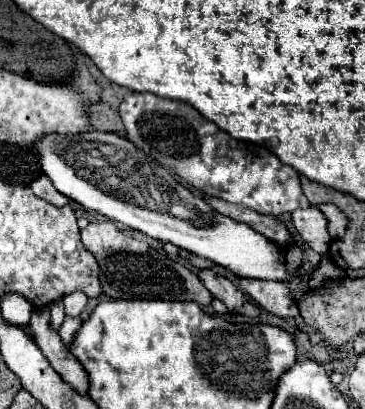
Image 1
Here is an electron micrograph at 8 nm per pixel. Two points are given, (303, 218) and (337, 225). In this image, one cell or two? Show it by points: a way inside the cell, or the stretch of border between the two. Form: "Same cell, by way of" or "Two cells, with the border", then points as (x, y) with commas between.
Two cells, with the border (315, 205), (319, 210), (321, 210), (321, 212), (324, 214), (324, 217), (326, 217), (327, 219), (327, 230), (332, 241)

